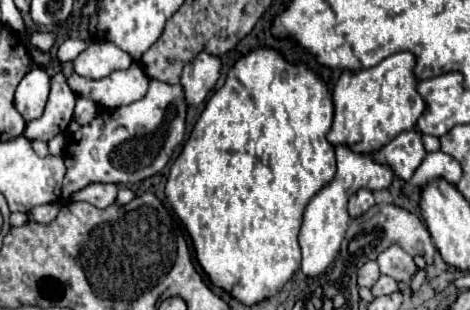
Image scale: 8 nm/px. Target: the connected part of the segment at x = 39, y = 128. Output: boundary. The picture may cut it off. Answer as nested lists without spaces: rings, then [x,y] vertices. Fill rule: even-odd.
[[[56,74],[52,78],[52,90],[50,90],[48,104],[46,104],[42,118],[28,122],[24,136],[28,140],[46,140],[48,142],[54,136],[64,134],[74,116],[74,106],[76,106],[76,94],[66,84],[66,76]]]

